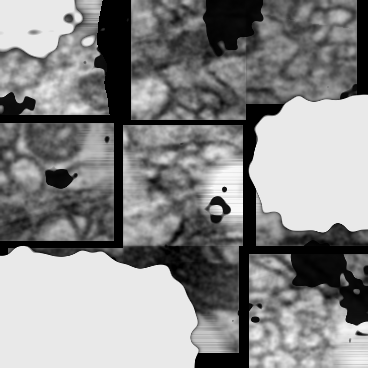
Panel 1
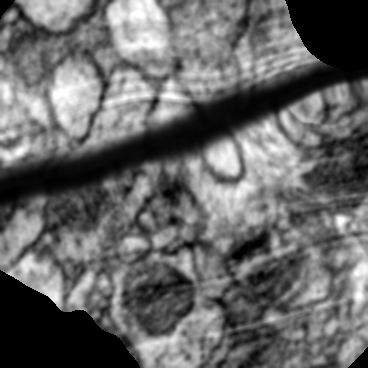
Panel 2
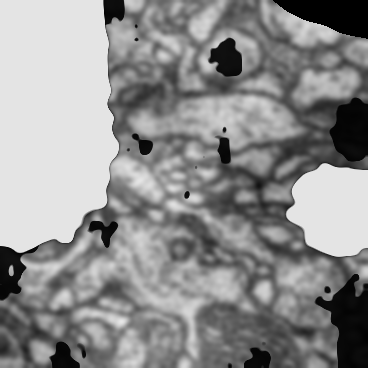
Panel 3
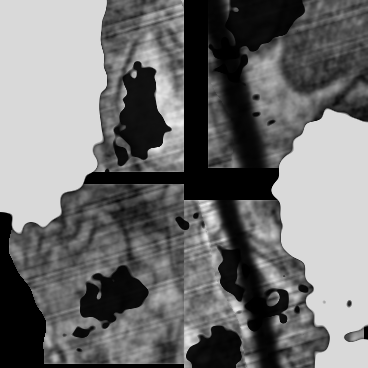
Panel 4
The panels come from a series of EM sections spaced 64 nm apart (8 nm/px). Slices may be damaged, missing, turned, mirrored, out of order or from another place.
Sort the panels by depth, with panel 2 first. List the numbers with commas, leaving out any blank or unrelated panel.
2, 3, 4, 1

